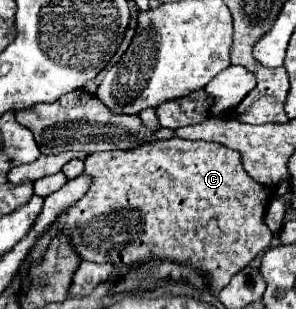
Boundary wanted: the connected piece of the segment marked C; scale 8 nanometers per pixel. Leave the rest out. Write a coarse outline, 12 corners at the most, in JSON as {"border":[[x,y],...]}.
{"border":[[226,145],[92,153],[86,261],[170,259],[220,293],[268,249],[274,189]]}

